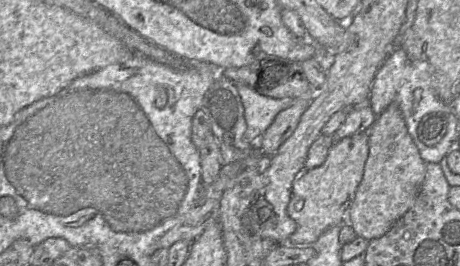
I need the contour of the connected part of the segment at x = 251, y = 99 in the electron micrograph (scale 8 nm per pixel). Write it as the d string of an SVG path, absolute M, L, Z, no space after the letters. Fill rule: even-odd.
M235 84L244 106L247 129L244 140L254 145L273 122L276 115L290 107L291 98L274 99L262 96L245 84Z

